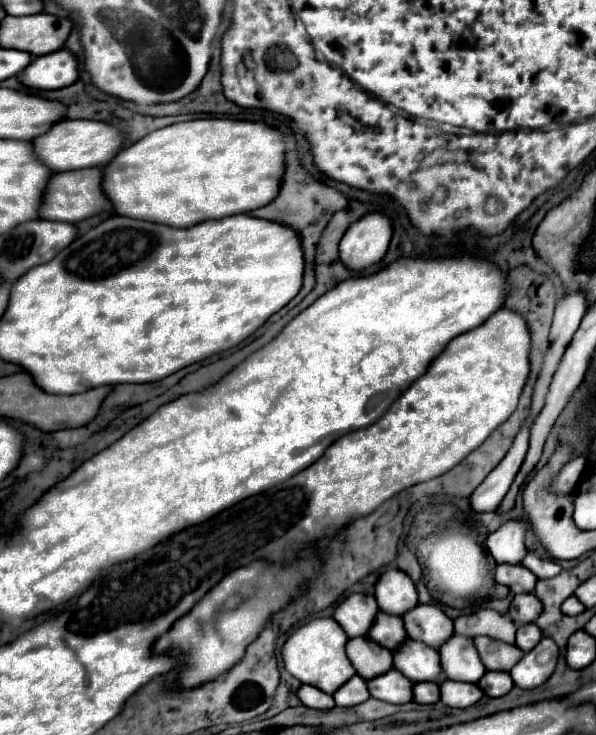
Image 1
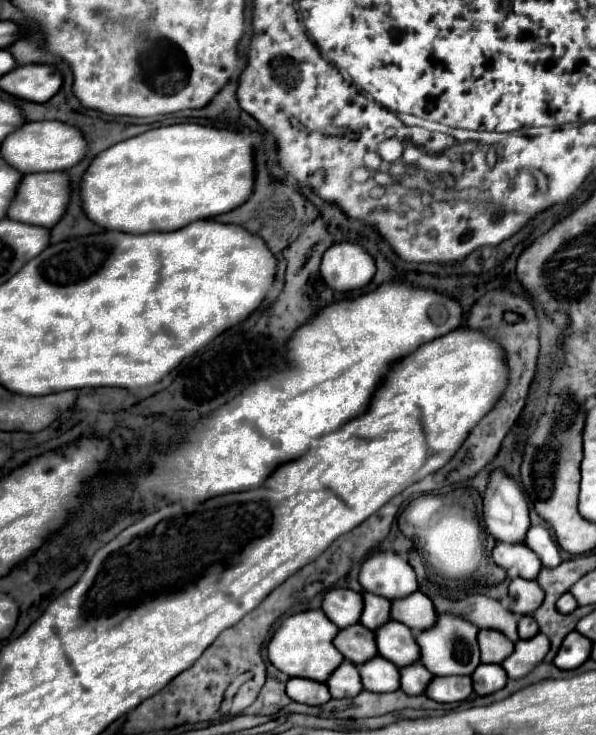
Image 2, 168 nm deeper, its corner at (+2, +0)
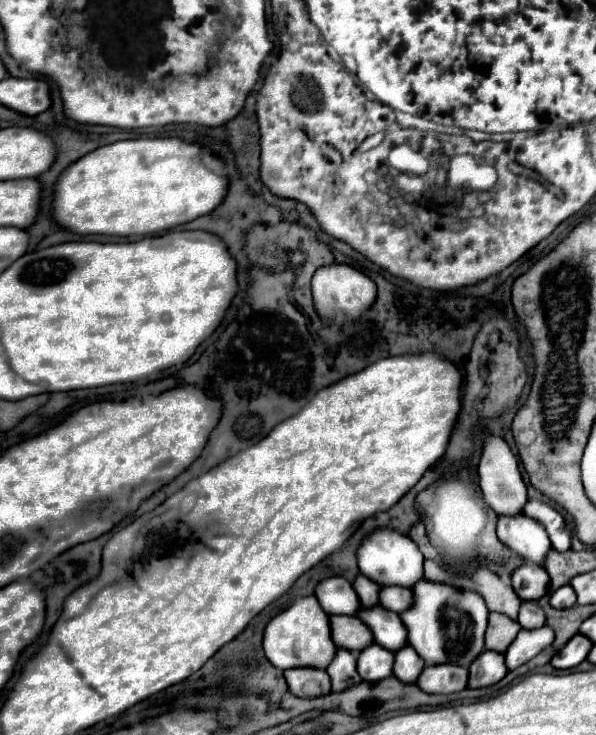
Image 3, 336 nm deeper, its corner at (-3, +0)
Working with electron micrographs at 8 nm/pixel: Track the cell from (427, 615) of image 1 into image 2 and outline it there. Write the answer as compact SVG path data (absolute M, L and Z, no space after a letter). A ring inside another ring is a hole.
M419 590L407 598L397 598L395 602L391 602L391 620L403 622L413 632L427 630L435 624L433 602Z

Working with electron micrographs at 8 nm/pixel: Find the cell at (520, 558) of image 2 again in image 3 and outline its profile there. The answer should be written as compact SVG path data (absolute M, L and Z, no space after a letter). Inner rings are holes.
M520 514L520 518L498 518L498 538L524 562L538 566L544 566L552 548L546 530L526 514Z

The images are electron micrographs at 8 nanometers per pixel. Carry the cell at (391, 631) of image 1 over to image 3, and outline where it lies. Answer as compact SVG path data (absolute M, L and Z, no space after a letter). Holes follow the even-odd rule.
M360 574L352 586L362 602L362 608L374 608L380 604L380 586L376 586L376 582L368 582L368 578Z

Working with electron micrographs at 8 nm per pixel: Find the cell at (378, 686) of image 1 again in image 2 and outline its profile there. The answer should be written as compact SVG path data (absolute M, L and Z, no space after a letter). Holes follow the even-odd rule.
M375 656L359 666L361 682L365 690L371 692L391 692L399 688L399 668L391 666L381 656Z

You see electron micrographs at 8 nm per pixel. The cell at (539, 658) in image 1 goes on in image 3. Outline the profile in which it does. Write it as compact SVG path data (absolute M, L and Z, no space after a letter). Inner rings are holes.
M540 628L540 630L520 630L516 640L510 644L506 650L506 668L516 670L518 666L530 662L536 658L546 646L550 646L554 640L554 634L550 628Z

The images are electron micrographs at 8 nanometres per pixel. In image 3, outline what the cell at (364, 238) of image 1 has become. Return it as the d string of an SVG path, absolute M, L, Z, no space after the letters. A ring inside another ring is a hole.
M330 264L330 266L322 266L316 270L312 278L312 296L314 296L318 314L322 314L326 324L334 326L334 324L342 324L346 318L356 316L350 312L366 310L376 298L376 284L364 272L348 264Z

